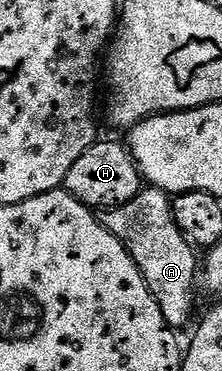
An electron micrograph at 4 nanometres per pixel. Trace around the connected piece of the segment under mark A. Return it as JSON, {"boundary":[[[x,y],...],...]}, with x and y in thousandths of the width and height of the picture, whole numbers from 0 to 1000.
{"boundary":[[[680,499],[653,501],[586,542],[455,566],[441,588],[450,604],[554,660],[568,682],[586,682],[604,714],[622,714],[757,879],[779,887],[838,879],[865,849],[865,782],[883,774],[892,677],[847,636],[820,628],[820,617],[802,617],[757,518],[716,515]]]}

